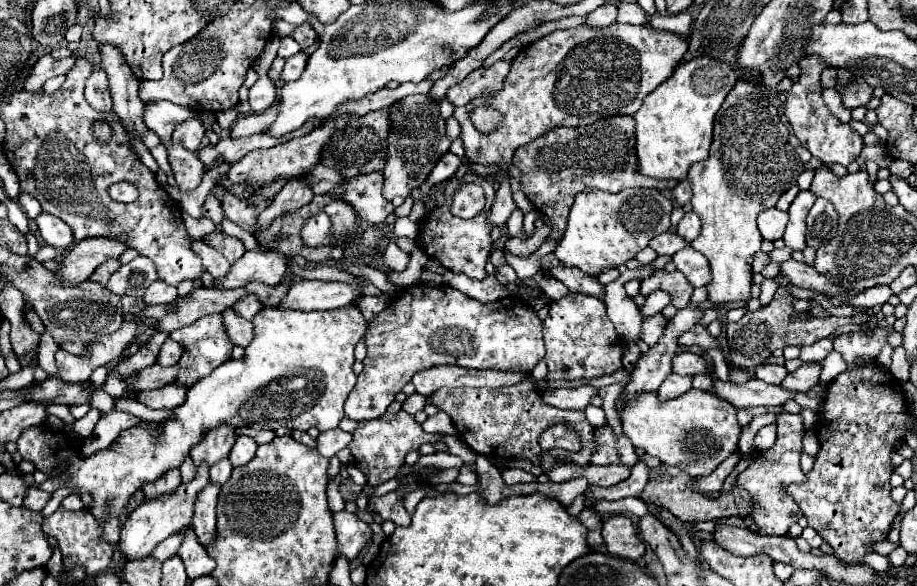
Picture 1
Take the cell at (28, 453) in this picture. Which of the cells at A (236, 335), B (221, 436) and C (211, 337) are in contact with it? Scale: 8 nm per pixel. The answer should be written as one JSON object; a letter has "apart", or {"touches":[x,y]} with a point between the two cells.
{"A":{"touches":[252,334]},"B":{"touches":[207,430]},"C":{"touches":[210,372]}}

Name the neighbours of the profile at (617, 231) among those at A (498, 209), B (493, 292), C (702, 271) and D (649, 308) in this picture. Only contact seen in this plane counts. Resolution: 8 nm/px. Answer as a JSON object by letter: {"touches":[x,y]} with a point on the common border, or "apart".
{"A":"apart","B":"apart","C":"apart","D":"apart"}

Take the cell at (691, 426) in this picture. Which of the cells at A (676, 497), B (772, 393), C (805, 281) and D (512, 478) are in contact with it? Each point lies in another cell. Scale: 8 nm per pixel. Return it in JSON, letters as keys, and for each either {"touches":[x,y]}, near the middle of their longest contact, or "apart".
{"A":{"touches":[679,468]},"B":{"touches":[725,400]},"C":"apart","D":"apart"}

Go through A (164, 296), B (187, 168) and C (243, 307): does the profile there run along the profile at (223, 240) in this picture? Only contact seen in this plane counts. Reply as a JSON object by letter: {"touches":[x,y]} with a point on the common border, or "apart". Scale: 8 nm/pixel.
{"A":"apart","B":"apart","C":"apart"}

